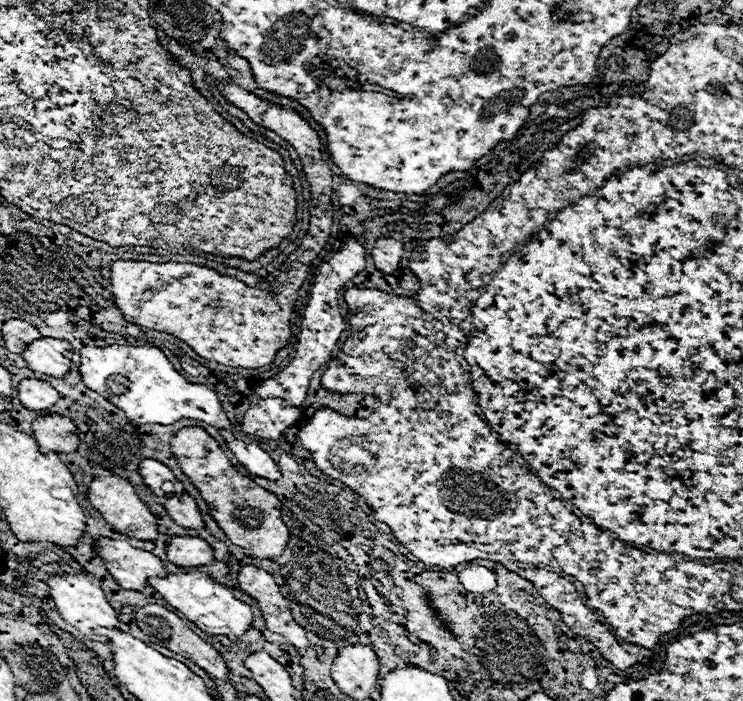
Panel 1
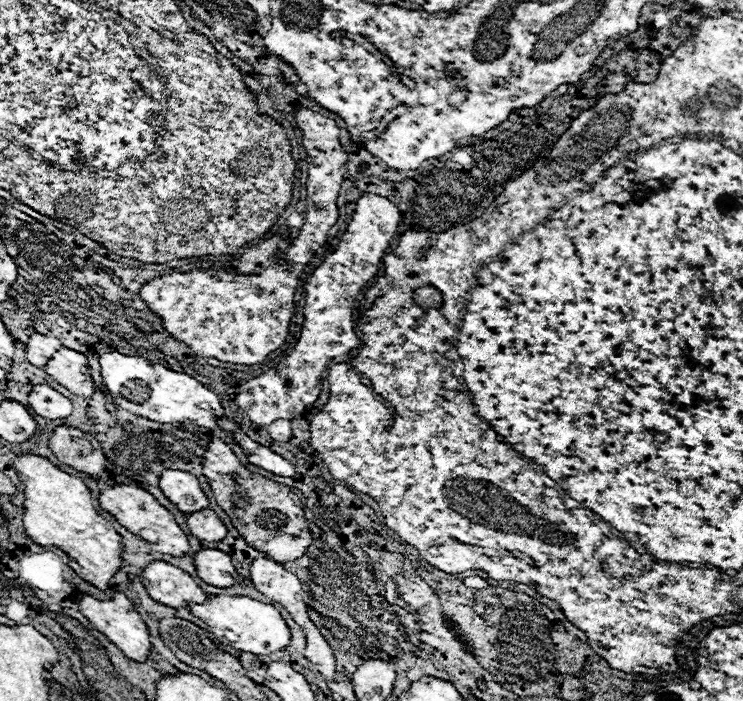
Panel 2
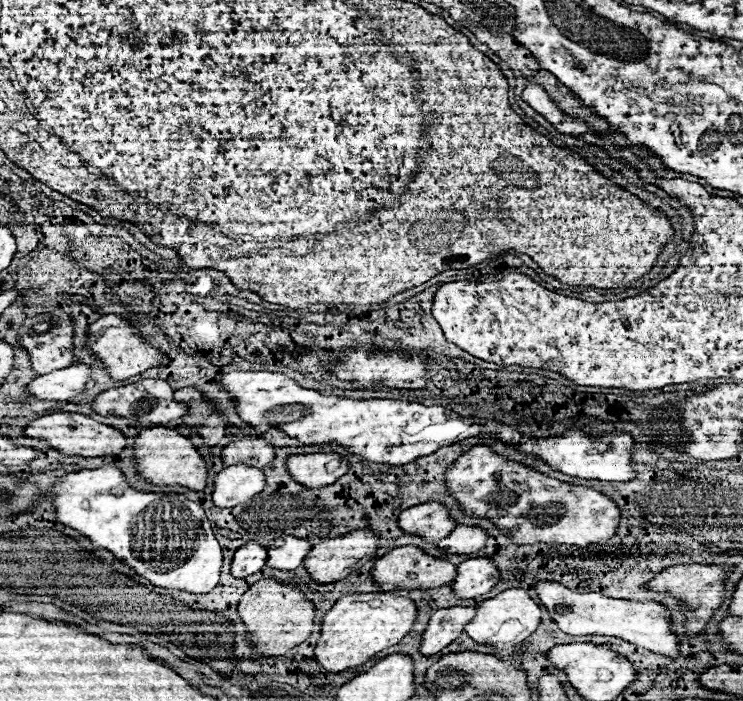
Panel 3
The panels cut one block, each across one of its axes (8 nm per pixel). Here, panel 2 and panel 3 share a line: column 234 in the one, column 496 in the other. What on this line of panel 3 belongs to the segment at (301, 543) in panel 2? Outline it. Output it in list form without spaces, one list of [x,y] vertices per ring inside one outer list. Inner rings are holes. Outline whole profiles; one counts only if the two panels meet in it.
[[[474,446],[458,456],[446,470],[444,482],[464,516],[492,520],[514,544],[544,542],[552,546],[588,546],[612,538],[620,522],[620,510],[612,498],[584,486],[548,478],[524,464],[504,460],[490,452],[488,446]]]

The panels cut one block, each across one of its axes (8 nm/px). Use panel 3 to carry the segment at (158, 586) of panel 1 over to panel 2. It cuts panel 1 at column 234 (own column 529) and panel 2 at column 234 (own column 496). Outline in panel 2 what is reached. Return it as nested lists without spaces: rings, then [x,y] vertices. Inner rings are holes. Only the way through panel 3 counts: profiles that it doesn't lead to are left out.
[[[218,594],[218,596],[208,596],[204,604],[190,602],[188,604],[190,614],[200,618],[210,626],[210,632],[220,640],[222,644],[228,644],[236,650],[252,652],[256,656],[266,656],[276,650],[284,650],[290,640],[290,630],[286,622],[282,620],[280,612],[264,602],[252,600],[248,596],[230,596],[230,594]]]

